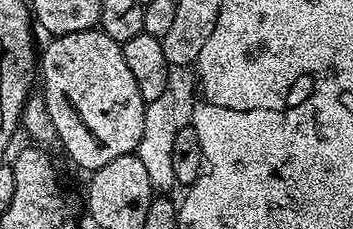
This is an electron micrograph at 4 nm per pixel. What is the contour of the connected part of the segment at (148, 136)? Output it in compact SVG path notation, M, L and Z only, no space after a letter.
M173 65L169 71L169 83L165 95L160 99L148 102L144 109L145 125L142 127L141 142L138 143L136 156L148 172L151 188L157 193L170 192L175 184L173 175L173 146L177 133L190 124L194 118L194 107L197 103L197 75L192 66Z

